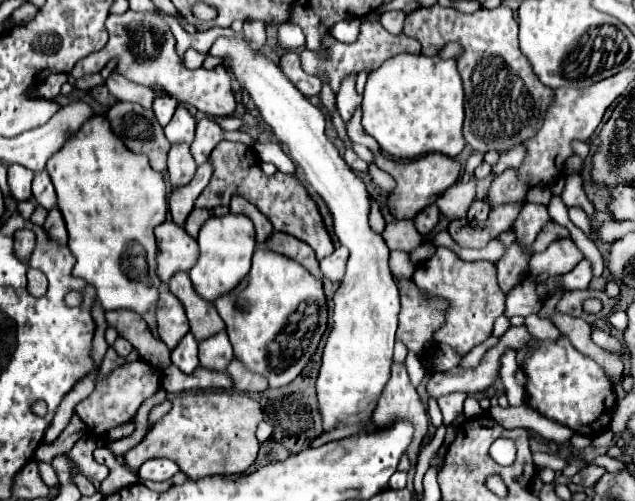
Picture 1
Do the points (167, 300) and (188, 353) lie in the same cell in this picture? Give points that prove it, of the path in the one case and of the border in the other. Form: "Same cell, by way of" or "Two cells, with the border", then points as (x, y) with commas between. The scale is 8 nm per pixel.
Two cells, with the border (171, 350), (174, 350), (178, 346), (178, 343), (184, 338), (184, 335), (187, 335), (190, 332)

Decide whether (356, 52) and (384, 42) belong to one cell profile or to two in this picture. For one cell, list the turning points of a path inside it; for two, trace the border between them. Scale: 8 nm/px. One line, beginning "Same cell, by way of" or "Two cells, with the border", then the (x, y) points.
Same cell, by way of (383, 41)

